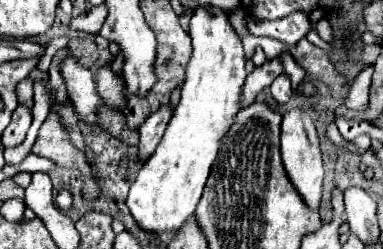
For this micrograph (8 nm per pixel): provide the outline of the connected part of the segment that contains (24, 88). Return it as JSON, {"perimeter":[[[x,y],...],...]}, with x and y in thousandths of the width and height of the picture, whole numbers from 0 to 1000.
{"perimeter":[[[63,313],[63,329],[47,337],[42,369],[47,369],[47,402],[52,402],[57,418],[73,418],[78,434],[89,426],[89,402],[84,402],[84,386],[89,386],[89,337],[84,337],[78,313]]]}

